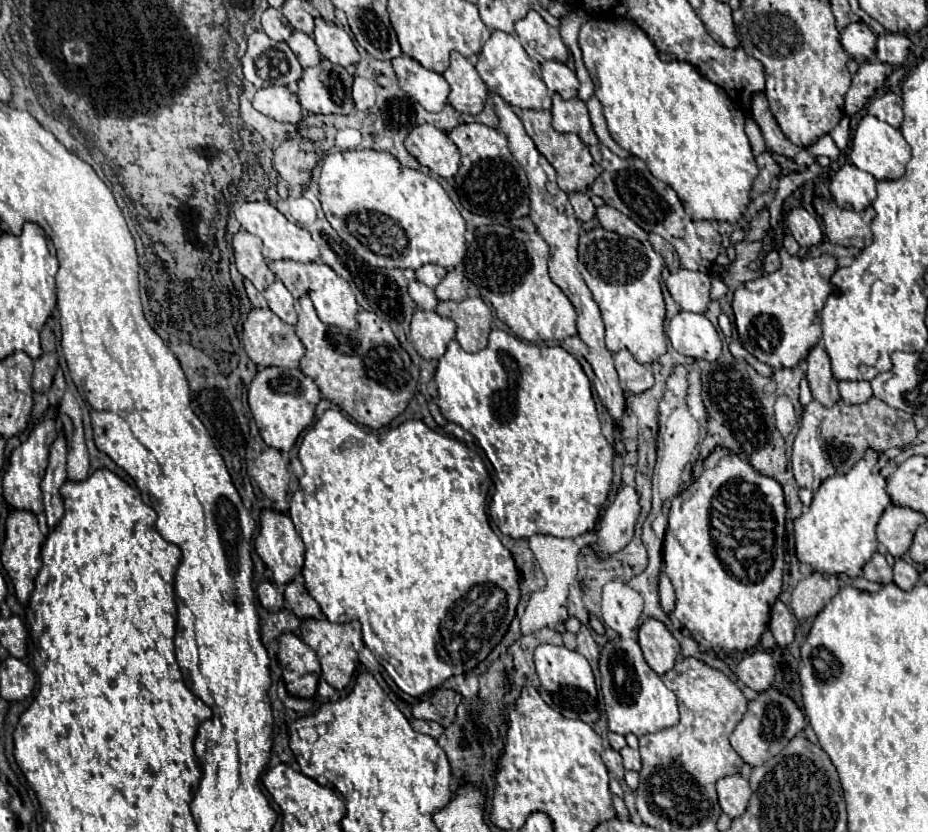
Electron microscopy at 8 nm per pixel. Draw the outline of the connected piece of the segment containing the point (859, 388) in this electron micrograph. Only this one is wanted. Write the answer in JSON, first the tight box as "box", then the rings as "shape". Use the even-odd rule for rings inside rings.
{"box":[839,382,871,404],"shape":[[[839,382],[839,392],[847,404],[863,404],[871,398],[869,382]]]}

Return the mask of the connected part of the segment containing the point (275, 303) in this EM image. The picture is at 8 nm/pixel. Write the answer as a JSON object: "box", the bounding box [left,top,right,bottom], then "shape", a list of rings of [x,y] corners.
{"box":[263,280,297,324],"shape":[[[275,280],[267,290],[263,290],[263,296],[269,304],[269,308],[287,324],[295,324],[297,322],[297,312],[293,308],[293,296],[291,292],[285,288],[285,284],[281,280]]]}

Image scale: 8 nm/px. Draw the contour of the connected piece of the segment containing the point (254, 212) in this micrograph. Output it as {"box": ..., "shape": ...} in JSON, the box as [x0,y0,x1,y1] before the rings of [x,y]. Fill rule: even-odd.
{"box":[235,202,319,262],"shape":[[[245,202],[235,210],[239,224],[263,240],[263,256],[267,260],[293,260],[293,262],[315,262],[319,258],[319,246],[311,238],[311,232],[289,222],[269,202]]]}

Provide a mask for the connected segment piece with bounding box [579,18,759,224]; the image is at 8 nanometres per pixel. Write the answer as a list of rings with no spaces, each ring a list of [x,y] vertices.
[[[625,18],[587,20],[579,30],[579,46],[583,50],[585,68],[595,82],[595,96],[601,100],[613,140],[633,156],[641,158],[655,178],[667,182],[693,220],[737,222],[749,204],[751,184],[759,170],[743,130],[743,112],[731,102],[727,92],[707,80],[689,62],[661,60],[659,48],[651,38],[647,38],[635,22]]]

